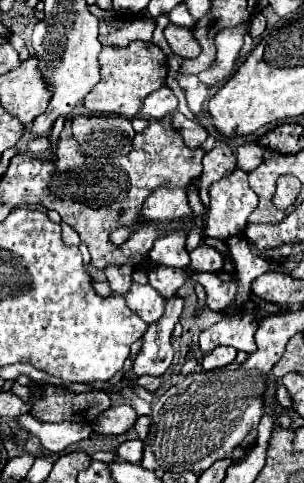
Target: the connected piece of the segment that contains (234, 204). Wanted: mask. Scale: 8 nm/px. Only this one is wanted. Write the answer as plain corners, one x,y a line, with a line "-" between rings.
233,170
209,188
211,204
207,212
205,236
229,238
239,236
245,230
249,214
257,208
257,194
247,182
243,170

